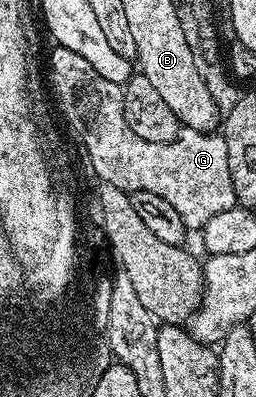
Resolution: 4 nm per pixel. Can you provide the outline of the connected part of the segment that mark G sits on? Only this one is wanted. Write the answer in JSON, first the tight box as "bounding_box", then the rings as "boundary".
{"bounding_box":[48,52,238,231],"boundary":[[[58,52],[52,60],[54,76],[48,89],[53,104],[62,112],[63,119],[78,129],[82,145],[90,156],[90,165],[102,181],[125,189],[129,194],[150,191],[160,195],[176,209],[190,231],[201,230],[222,211],[235,208],[238,196],[228,165],[225,136],[218,134],[217,137],[214,131],[186,127],[175,141],[148,143],[148,139],[140,139],[140,135],[128,127],[123,86],[104,79],[96,67],[90,69],[90,65],[74,53]]]}

